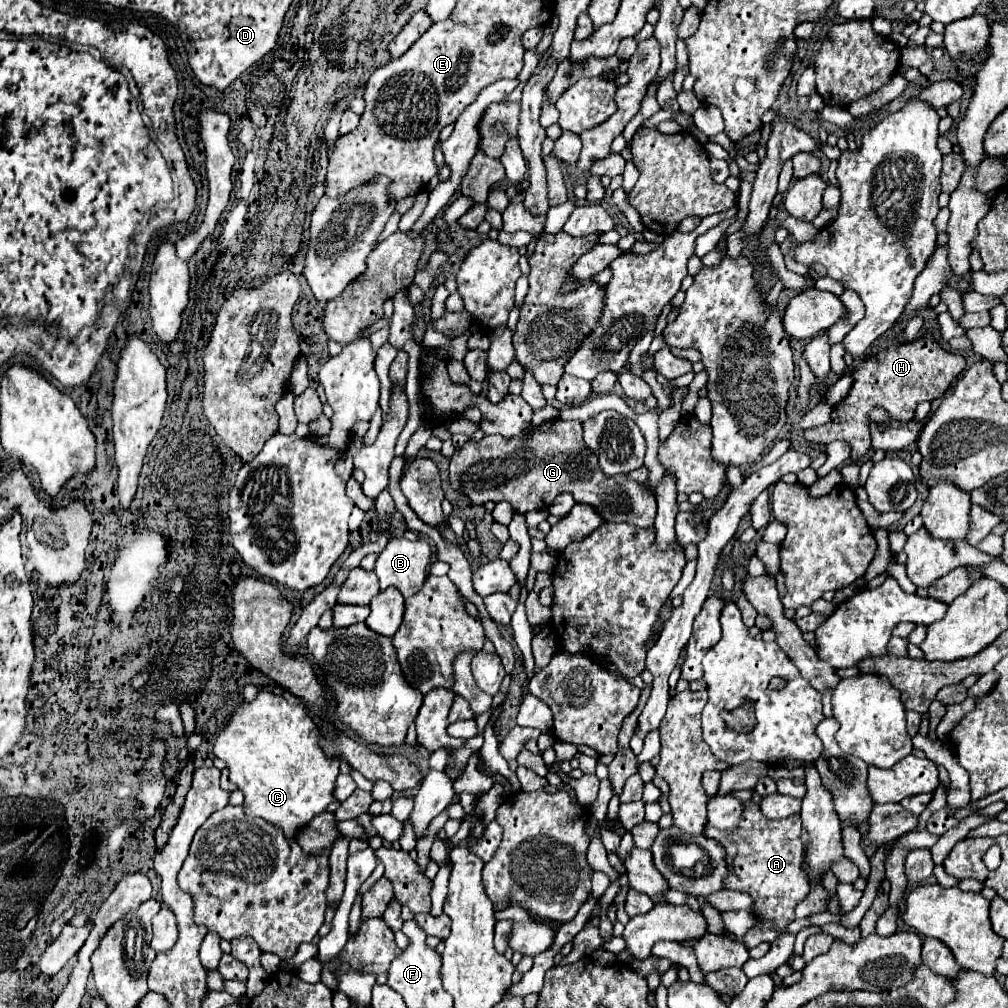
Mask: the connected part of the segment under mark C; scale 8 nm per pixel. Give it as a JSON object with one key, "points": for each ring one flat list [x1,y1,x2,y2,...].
{"points":[[259,691,257,697,247,703,239,703,229,723,217,733,213,743,213,753,227,763,229,779,245,795,245,813,263,817,265,821,279,827,287,839,295,839,297,831,309,823,317,813,323,813,329,803,333,803,333,787,339,775,339,761,325,757,319,747,321,733,317,725,307,717,305,709,289,703,283,695,273,695,269,691]]}

